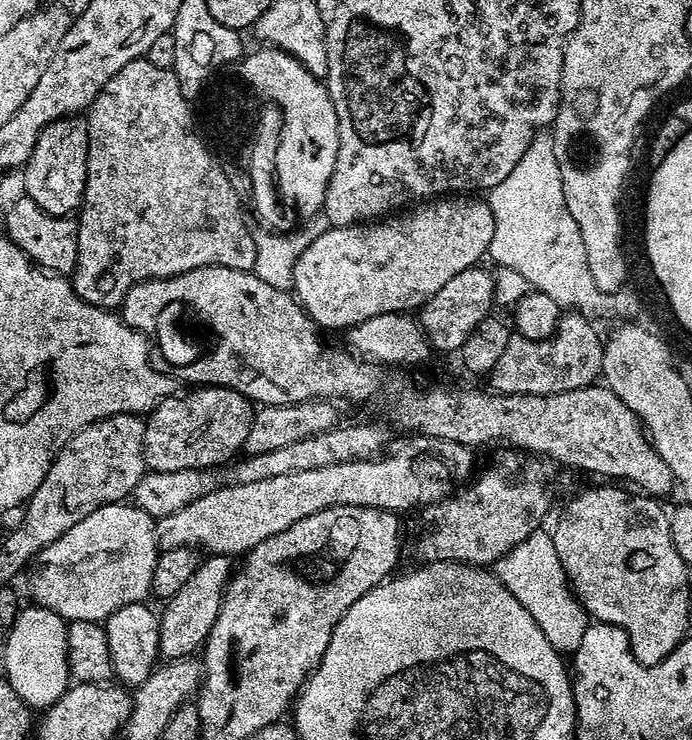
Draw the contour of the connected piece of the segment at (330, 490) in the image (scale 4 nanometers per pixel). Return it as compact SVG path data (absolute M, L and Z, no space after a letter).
M417 435L416 440L408 440L401 448L393 452L385 451L383 454L373 455L367 460L347 460L318 466L312 470L298 470L288 474L278 474L274 478L262 478L258 482L245 484L229 484L178 510L169 516L161 516L155 521L154 527L159 543L164 548L195 548L208 554L231 555L232 552L247 553L258 542L289 528L294 522L304 516L314 514L335 504L342 506L362 506L363 508L384 508L388 512L404 514L407 508L415 504L431 501L432 496L432 460L436 468L444 476L452 480L467 481L473 475L472 456L473 449L466 448L458 442L450 442L433 436Z

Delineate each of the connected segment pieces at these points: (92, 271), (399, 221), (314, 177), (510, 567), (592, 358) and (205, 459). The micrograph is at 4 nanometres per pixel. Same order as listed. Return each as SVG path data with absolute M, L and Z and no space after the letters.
M147 58L134 62L126 62L106 86L97 94L86 109L88 121L88 177L84 191L84 203L78 209L78 258L76 269L70 273L72 288L82 299L99 308L115 309L123 305L124 295L134 285L144 280L164 280L167 276L177 276L195 268L206 266L226 266L230 270L253 271L256 267L256 247L252 237L250 224L244 221L244 212L240 209L240 196L234 185L228 181L226 173L220 169L220 164L208 153L209 145L205 137L196 133L196 124L192 121L193 105L182 94L182 86L178 86L178 78L171 68L154 66Z
M436 198L375 222L345 228L329 226L326 234L314 238L314 242L302 250L292 271L291 291L308 317L324 330L355 328L370 318L391 312L408 314L438 294L454 274L477 267L483 261L480 259L488 256L490 238L494 238L494 214L484 198Z
M271 46L243 57L243 72L259 88L272 93L287 112L287 122L278 142L274 181L279 199L300 218L315 216L324 207L326 190L338 158L338 114L323 79L310 74L289 52Z
M537 530L518 542L518 546L496 561L494 575L510 590L510 594L514 594L514 598L518 598L518 602L522 602L522 606L526 606L530 618L538 622L550 646L554 646L561 654L574 654L578 650L590 617L583 604L576 599L568 575L558 558L558 550L554 548L552 537L547 531Z
M569 311L560 316L555 332L544 340L531 340L519 334L509 335L506 351L502 353L502 358L498 358L498 362L494 362L491 372L486 376L486 380L492 383L489 384L491 391L549 396L562 394L566 390L578 390L595 385L604 366L602 336L596 333L596 328L597 325L593 321L587 320L579 312Z
M196 386L188 391L192 392L185 396L165 396L147 413L144 420L144 463L151 471L214 468L231 461L243 447L252 421L250 401L233 388Z

